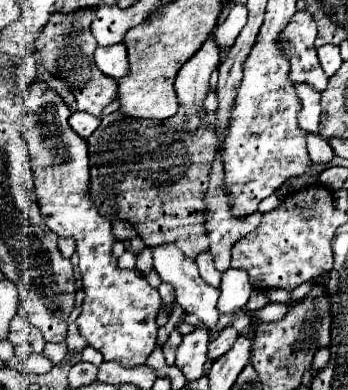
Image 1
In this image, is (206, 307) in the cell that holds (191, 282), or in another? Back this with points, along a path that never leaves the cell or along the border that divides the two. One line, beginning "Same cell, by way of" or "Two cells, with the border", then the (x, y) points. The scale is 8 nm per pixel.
Same cell, by way of (201, 305)

